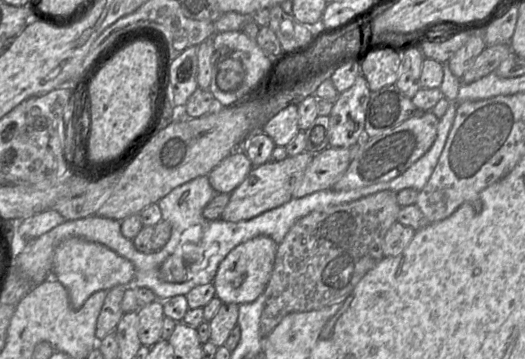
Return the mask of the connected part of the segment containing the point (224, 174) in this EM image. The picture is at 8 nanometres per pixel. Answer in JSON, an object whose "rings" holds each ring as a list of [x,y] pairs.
{"rings":[[[236,149],[208,174],[210,185],[219,194],[230,194],[247,177],[253,164],[243,151]]]}

